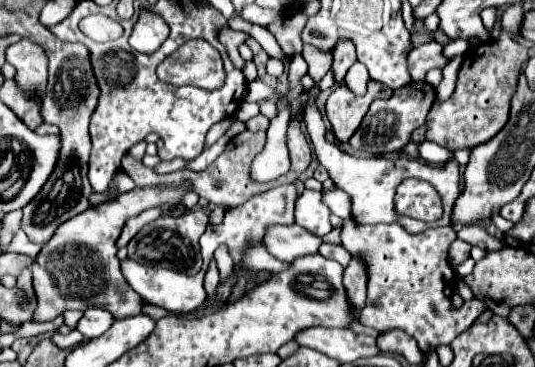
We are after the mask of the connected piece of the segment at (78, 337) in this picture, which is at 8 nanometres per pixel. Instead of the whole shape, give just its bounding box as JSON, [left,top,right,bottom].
[51,330,83,350]

